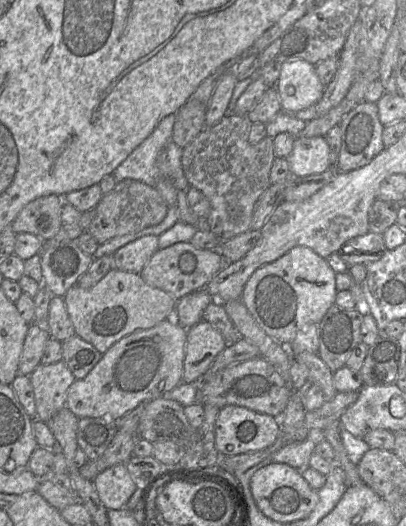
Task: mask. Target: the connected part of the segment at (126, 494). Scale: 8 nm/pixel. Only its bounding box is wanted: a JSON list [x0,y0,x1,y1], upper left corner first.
[93,463,137,510]

